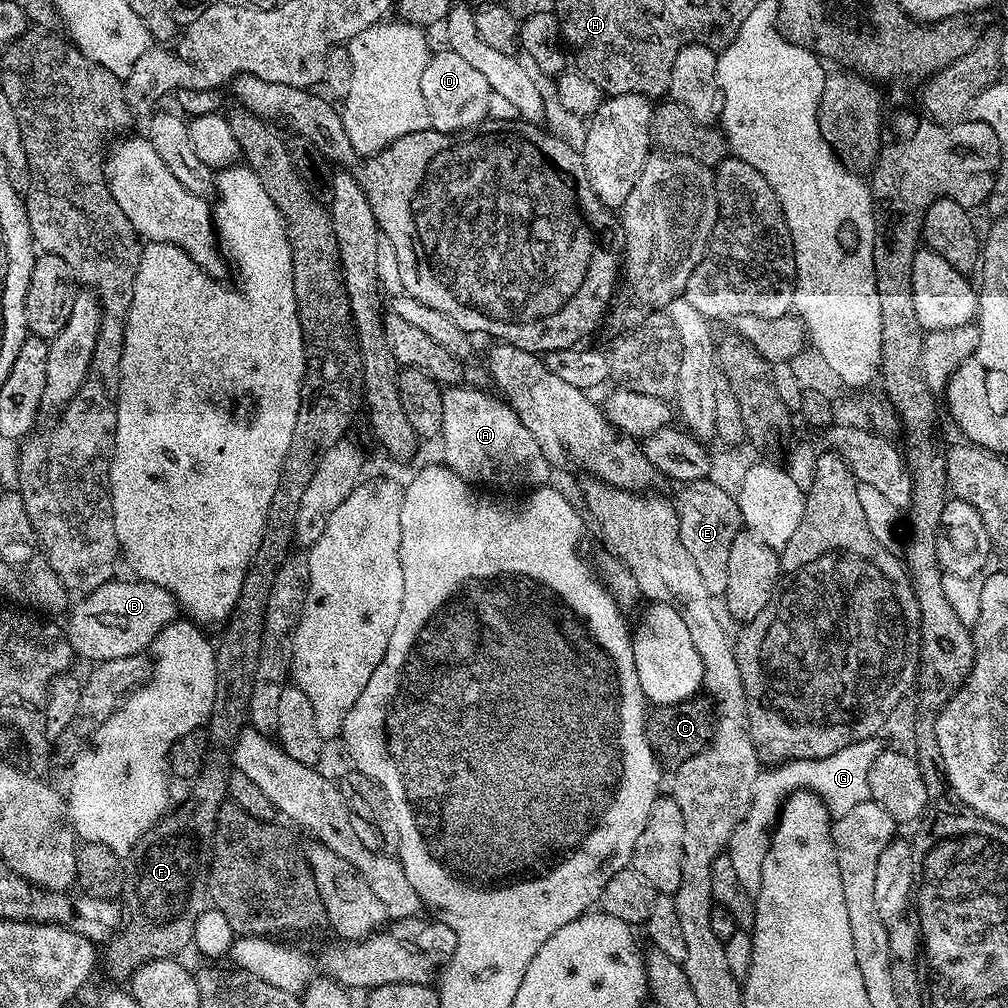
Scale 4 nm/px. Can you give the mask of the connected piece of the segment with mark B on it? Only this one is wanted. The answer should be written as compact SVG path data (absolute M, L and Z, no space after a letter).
M127 578L107 580L98 590L81 595L71 605L67 617L68 645L77 657L91 662L139 656L151 649L154 638L167 624L178 616L178 605L174 597L162 586L154 586L145 580Z

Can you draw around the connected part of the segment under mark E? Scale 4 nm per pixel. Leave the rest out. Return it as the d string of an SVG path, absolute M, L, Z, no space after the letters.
M709 479L691 481L687 488L689 498L696 505L680 512L682 546L686 546L686 554L690 554L694 561L706 590L710 590L714 598L720 598L724 595L730 575L730 546L742 530L740 502Z

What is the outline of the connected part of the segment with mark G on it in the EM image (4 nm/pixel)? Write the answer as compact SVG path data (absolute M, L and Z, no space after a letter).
M860 744L860 747L846 747L839 755L817 760L790 760L769 770L761 771L758 782L754 782L754 798L750 810L742 822L733 830L732 841L728 843L726 855L738 874L738 882L750 893L756 893L762 886L762 862L766 862L768 847L772 845L772 830L782 815L785 800L794 792L807 790L823 800L833 817L847 814L862 802L870 799L867 775L869 760L875 756L876 744Z

